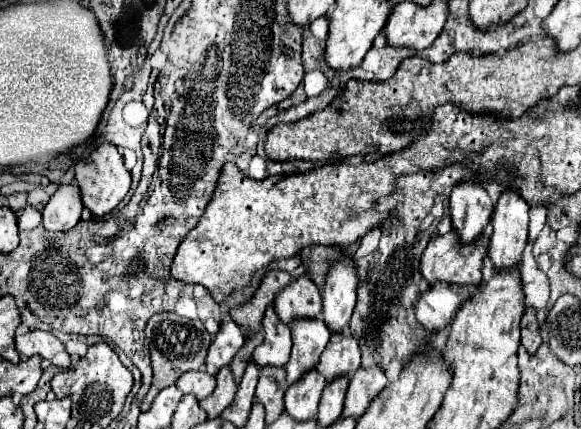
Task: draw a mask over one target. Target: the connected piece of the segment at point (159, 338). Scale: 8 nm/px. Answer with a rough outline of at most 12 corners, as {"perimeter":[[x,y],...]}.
{"perimeter":[[200,319],[146,323],[154,379],[142,411],[184,371],[204,367],[212,335]]}

